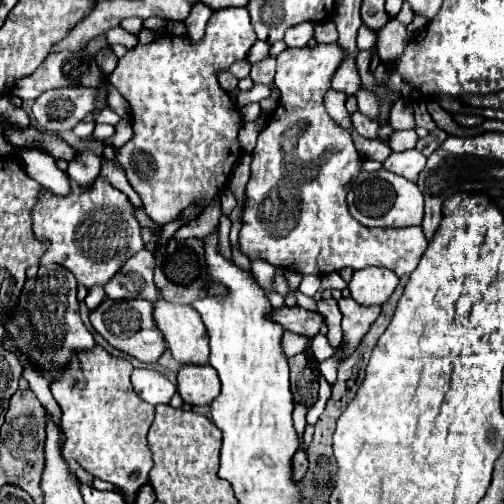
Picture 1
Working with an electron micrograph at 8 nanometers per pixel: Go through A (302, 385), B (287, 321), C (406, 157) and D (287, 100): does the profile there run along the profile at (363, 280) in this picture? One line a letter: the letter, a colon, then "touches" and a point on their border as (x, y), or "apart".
A: apart
B: apart
C: apart
D: touches (380, 266)

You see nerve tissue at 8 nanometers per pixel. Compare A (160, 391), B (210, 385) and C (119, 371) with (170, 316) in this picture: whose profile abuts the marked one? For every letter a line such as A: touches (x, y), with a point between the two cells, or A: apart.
A: apart
B: touches (194, 363)
C: apart

